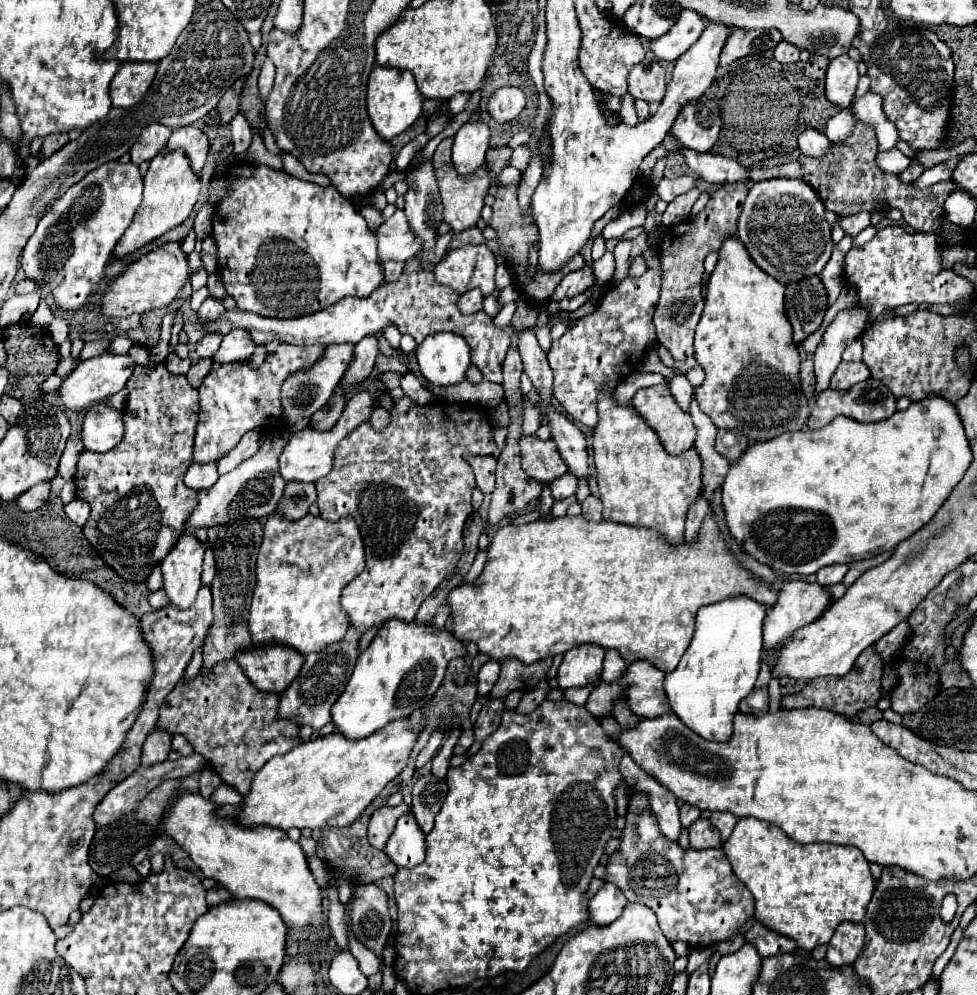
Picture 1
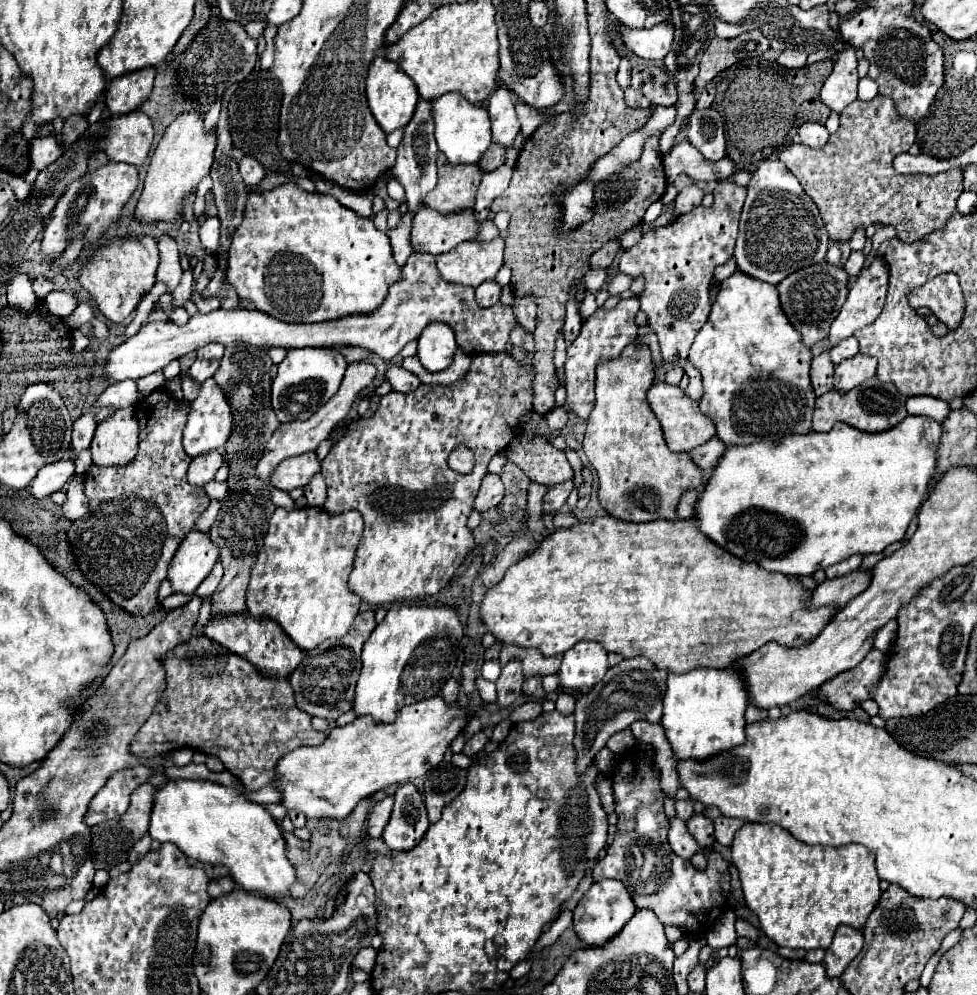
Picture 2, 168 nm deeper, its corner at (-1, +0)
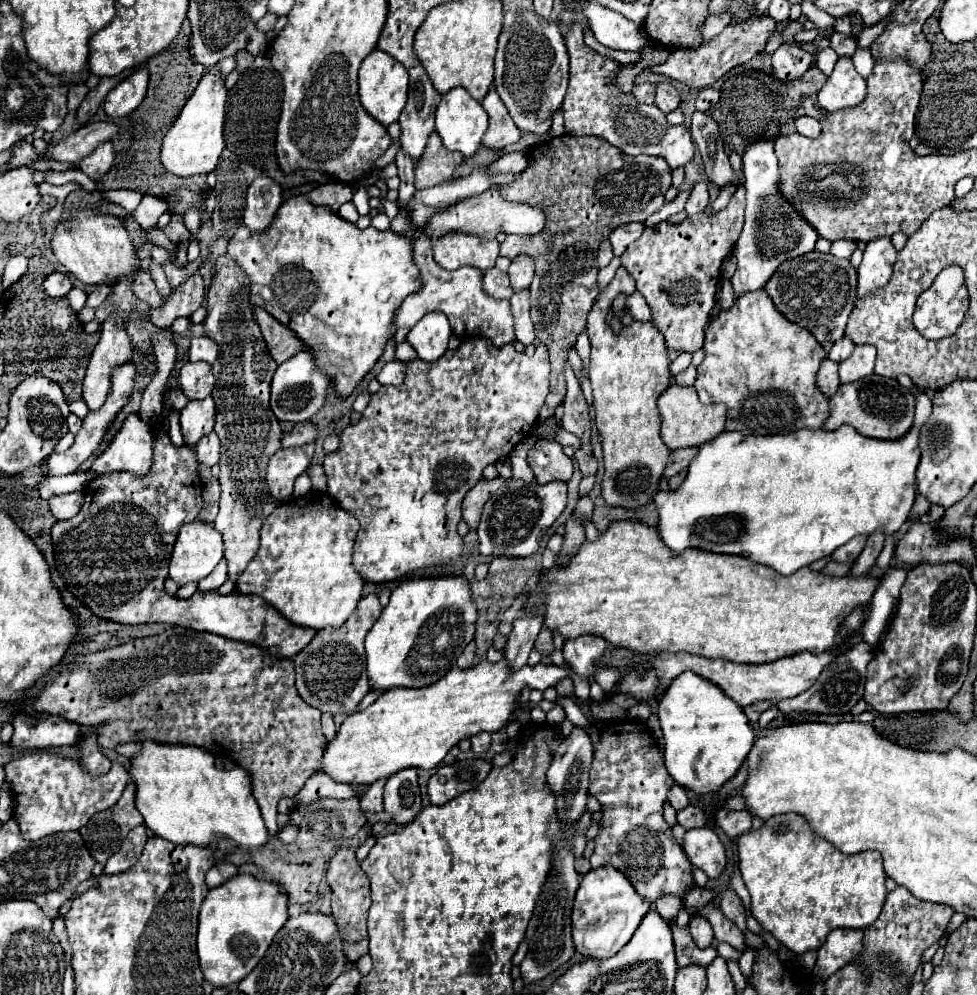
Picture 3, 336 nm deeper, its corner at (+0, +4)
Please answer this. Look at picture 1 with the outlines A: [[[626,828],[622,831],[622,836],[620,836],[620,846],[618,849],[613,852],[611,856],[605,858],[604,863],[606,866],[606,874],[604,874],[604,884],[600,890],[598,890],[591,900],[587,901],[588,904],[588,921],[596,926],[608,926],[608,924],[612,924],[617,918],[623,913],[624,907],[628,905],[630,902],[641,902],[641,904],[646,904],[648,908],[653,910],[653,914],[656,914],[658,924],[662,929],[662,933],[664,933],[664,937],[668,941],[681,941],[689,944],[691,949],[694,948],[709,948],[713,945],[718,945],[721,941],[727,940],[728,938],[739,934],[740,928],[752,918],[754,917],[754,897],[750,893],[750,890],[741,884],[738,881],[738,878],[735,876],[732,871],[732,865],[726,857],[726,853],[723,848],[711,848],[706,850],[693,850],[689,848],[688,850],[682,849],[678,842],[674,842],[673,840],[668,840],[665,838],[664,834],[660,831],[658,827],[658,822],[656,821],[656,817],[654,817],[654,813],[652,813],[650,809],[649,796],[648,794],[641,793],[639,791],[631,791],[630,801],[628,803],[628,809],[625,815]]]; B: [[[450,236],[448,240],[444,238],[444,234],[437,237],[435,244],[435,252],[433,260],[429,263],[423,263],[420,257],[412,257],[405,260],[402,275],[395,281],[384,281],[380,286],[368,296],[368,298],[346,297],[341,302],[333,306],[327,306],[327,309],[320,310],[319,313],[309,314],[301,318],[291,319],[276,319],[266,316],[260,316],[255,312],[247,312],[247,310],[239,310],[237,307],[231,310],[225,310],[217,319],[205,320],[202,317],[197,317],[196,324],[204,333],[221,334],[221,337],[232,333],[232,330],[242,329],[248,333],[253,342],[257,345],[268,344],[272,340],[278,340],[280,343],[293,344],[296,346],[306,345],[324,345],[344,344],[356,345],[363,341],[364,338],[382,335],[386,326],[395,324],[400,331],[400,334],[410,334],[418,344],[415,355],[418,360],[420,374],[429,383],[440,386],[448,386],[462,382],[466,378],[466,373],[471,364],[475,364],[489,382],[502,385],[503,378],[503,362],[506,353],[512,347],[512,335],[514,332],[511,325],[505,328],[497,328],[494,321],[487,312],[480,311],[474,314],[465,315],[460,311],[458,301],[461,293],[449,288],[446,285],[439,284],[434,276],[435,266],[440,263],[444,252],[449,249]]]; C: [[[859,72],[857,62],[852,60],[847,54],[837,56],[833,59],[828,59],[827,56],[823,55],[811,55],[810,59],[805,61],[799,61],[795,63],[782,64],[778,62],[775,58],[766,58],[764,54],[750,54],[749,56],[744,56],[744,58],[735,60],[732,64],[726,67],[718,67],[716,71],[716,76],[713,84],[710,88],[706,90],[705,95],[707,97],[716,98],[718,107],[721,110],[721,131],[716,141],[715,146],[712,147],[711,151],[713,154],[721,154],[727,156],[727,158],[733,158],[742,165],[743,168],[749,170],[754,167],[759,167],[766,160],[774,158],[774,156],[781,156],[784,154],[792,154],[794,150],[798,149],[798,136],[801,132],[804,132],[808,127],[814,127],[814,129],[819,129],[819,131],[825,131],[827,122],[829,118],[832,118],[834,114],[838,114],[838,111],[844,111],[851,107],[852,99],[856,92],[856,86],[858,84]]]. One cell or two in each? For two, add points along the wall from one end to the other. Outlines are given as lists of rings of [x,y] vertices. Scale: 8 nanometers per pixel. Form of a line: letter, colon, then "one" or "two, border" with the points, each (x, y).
A: two, border (605, 882), (613, 883), (629, 902)
B: two, border (419, 345), (431, 333), (436, 331), (453, 331), (469, 347), (470, 361), (472, 363)
C: two, border (830, 59), (824, 74), (824, 94), (839, 110)

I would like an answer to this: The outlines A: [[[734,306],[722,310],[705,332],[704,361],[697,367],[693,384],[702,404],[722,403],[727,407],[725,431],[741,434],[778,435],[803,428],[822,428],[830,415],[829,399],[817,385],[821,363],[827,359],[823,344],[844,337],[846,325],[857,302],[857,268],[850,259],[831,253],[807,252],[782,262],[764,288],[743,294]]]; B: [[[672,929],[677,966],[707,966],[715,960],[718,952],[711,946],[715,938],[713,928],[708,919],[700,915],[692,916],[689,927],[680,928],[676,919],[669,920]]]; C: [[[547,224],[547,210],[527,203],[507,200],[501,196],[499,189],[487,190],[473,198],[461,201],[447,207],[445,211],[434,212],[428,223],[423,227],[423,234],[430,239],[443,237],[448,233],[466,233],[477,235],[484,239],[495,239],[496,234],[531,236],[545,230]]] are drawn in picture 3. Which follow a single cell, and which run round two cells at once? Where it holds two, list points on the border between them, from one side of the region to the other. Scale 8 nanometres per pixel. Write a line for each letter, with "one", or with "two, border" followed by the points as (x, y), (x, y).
A: two, border (763, 289), (772, 304), (789, 321), (807, 329), (821, 345)
B: two, border (689, 927), (691, 938), (697, 947), (705, 948), (710, 946)
C: one

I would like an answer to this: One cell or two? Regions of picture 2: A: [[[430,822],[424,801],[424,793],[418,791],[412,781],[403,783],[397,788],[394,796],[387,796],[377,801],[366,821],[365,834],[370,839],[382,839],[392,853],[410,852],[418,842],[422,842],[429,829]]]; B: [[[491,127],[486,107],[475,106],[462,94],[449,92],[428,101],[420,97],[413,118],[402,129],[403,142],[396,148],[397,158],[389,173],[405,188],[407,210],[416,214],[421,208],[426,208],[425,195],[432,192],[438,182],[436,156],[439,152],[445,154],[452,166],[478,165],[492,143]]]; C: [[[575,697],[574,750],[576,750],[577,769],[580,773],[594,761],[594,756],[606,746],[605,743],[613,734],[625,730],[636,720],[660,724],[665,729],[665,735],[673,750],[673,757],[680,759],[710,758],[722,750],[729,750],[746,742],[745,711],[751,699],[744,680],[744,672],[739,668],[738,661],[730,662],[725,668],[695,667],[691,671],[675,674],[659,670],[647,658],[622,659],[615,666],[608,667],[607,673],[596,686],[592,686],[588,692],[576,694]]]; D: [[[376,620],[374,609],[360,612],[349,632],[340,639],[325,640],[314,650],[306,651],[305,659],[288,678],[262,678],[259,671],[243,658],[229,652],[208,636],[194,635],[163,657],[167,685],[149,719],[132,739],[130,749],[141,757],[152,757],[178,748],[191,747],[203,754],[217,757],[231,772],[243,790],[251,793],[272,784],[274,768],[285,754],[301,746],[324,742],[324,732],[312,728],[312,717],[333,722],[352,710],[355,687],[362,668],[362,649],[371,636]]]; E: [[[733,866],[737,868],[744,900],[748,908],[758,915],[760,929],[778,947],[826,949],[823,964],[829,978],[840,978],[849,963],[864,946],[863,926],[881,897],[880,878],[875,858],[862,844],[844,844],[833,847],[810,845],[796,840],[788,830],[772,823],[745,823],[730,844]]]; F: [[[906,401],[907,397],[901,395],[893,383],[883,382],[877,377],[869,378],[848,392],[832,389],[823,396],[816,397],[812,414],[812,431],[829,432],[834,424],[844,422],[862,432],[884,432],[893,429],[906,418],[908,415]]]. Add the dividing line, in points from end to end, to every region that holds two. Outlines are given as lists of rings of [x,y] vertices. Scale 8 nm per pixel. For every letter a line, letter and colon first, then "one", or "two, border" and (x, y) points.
A: two, border (392, 796), (392, 812), (382, 830), (382, 838)
B: two, border (428, 101), (431, 106), (433, 136), (439, 151)
C: two, border (668, 673), (662, 697), (663, 708), (660, 723)
D: two, border (288, 678), (295, 704), (312, 716)
E: two, border (861, 929), (841, 924), (834, 931), (831, 942), (825, 948)
F: one

